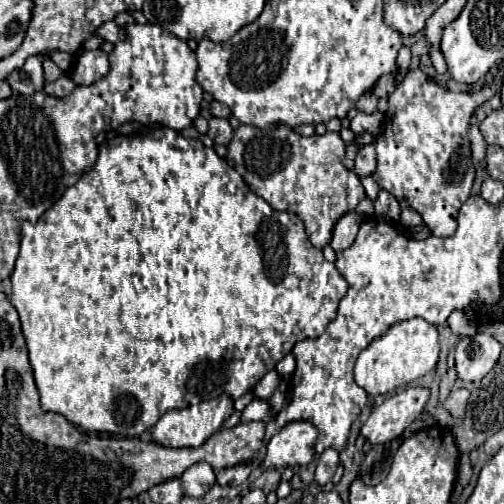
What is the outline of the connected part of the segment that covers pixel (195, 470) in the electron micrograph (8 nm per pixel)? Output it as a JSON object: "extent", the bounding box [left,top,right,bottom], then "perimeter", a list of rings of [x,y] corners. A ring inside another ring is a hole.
{"extent":[181,461,215,497],"perimeter":[[[205,461],[195,463],[181,475],[181,485],[185,495],[203,497],[215,485],[215,473]]]}

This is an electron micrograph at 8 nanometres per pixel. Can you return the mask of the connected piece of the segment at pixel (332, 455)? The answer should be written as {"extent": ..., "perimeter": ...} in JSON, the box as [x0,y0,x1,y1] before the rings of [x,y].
{"extent":[315,449,339,485],"perimeter":[[[327,449],[327,453],[323,453],[317,461],[317,469],[315,469],[315,483],[317,485],[325,485],[331,481],[335,469],[339,465],[339,453],[335,453],[335,449]]]}

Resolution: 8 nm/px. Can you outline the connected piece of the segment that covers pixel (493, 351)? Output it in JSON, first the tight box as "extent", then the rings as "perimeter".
{"extent":[455,333,501,383],"perimeter":[[[477,333],[473,337],[461,337],[455,351],[455,369],[459,379],[467,383],[479,383],[497,363],[501,343],[487,335]]]}

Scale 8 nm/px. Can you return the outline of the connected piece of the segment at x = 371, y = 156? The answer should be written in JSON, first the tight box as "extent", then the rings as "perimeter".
{"extent":[355,145,377,177],"perimeter":[[[363,145],[355,157],[355,171],[359,173],[359,177],[367,177],[375,173],[375,167],[377,167],[375,145]]]}

